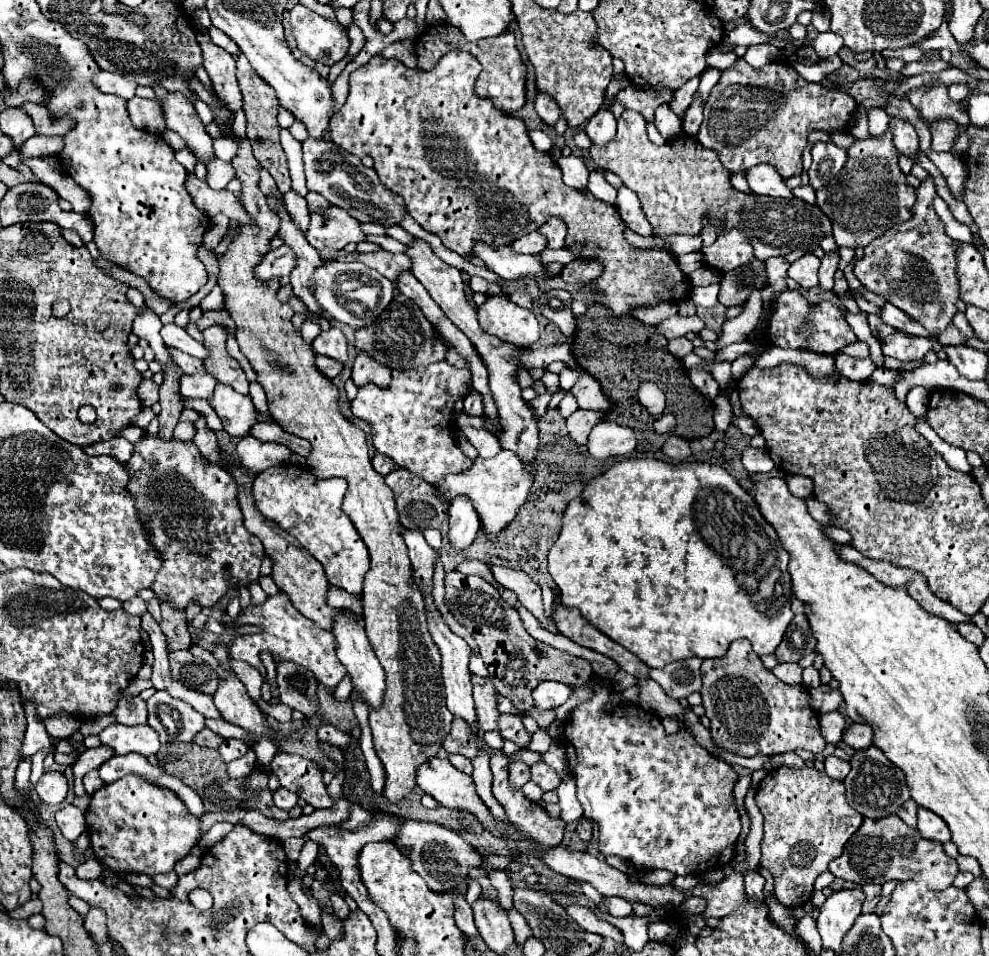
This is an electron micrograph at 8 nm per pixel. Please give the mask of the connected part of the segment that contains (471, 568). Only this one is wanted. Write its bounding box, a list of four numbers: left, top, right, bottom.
[459,561,500,589]

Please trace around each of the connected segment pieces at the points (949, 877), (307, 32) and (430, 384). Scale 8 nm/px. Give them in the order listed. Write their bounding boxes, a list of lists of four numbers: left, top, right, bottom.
[[829,815,957,891],[290,4,349,67],[351,361,473,483]]

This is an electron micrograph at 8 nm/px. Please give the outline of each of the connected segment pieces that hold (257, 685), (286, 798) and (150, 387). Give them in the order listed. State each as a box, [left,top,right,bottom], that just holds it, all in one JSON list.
[[229,661,263,701],[273,787,299,811],[137,379,159,407]]

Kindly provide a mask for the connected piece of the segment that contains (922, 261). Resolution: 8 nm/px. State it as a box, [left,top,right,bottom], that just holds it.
[855,177,959,335]

